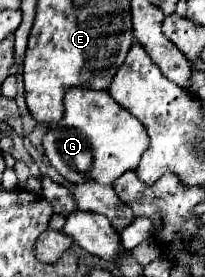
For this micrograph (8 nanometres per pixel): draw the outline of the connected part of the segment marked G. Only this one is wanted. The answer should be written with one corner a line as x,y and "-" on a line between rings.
70,88
64,98
64,108
66,110
62,120
50,126
44,136
46,158
64,180
68,180
70,184
82,184
88,180
94,180
98,184
114,184
114,180
118,180
124,172
138,168
140,158
146,152
146,146
150,144
146,128
142,126
142,122
138,122
138,118
128,114
128,110
122,110
122,106
118,106
118,102
114,102
114,98
110,98
108,92

